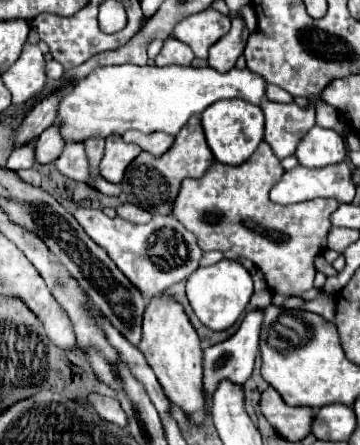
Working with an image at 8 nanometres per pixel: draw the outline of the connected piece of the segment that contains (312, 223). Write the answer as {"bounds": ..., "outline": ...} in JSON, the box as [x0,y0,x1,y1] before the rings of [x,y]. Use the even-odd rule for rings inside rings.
{"bounds":[172,141,340,295],"outline":[[[262,141],[254,155],[242,165],[234,167],[214,161],[214,165],[208,167],[202,177],[184,179],[178,191],[178,199],[174,201],[172,215],[196,235],[202,251],[222,251],[226,259],[246,257],[262,271],[272,293],[300,295],[314,287],[314,259],[322,249],[326,249],[326,235],[332,227],[330,215],[338,209],[340,203],[336,199],[312,199],[290,207],[278,207],[270,201],[268,191],[282,177],[282,173],[284,169],[280,165],[280,159],[272,153],[270,145]]]}

